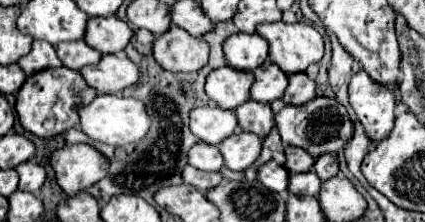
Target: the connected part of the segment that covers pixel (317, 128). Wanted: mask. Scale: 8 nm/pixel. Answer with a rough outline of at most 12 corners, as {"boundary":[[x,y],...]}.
{"boundary":[[326,95],[284,105],[284,145],[314,159],[338,153],[354,135],[346,107]]}

